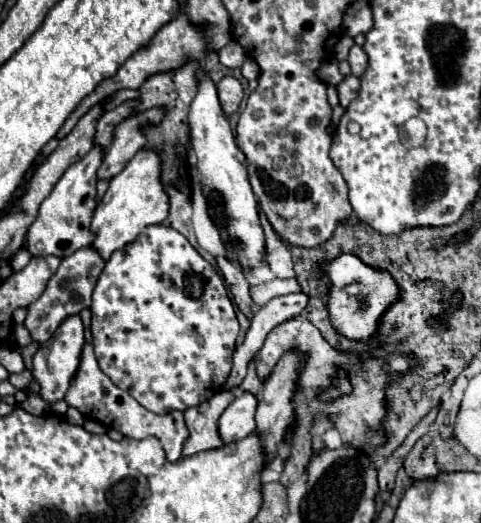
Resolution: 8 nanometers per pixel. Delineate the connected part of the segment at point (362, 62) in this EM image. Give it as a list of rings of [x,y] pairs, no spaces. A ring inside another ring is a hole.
[[[352,46],[352,50],[350,50],[350,56],[348,56],[348,62],[350,62],[350,66],[352,66],[352,74],[354,76],[362,76],[364,72],[366,72],[366,68],[368,68],[368,56],[366,56],[366,52],[360,48],[360,46]]]

